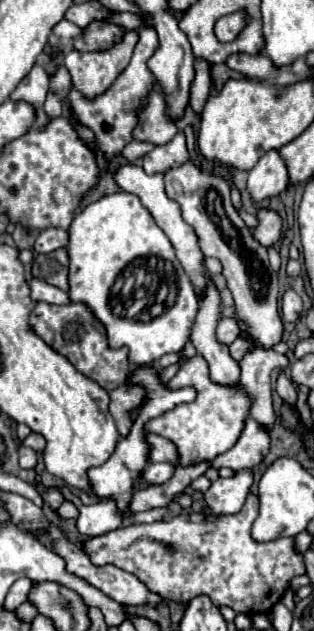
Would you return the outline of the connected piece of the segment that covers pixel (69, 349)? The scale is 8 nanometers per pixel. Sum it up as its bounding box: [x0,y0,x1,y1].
[30,301,130,391]

